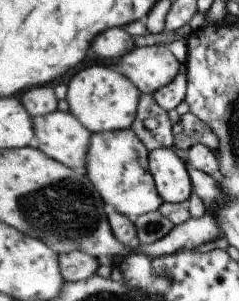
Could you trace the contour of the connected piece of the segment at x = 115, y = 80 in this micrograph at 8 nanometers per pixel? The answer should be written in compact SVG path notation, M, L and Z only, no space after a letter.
M106 65L85 67L73 77L74 79L70 79L67 85L64 99L68 101L70 112L75 114L93 134L132 128L143 93L131 79L115 67Z

